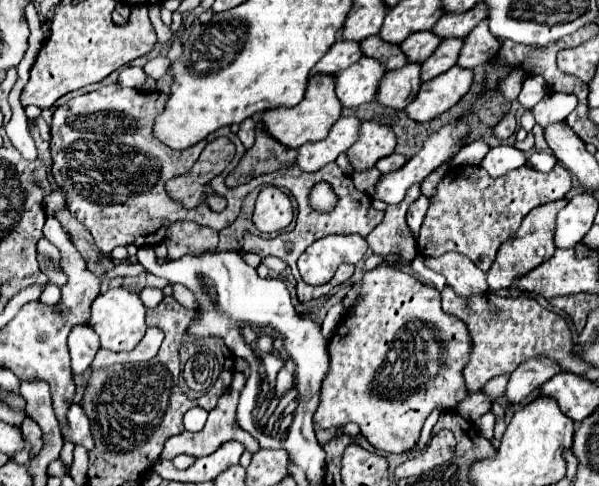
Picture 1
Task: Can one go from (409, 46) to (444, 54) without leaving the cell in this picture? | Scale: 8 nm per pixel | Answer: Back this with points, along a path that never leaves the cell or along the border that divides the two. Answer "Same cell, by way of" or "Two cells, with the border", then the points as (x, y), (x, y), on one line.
Two cells, with the border (422, 64), (423, 61), (431, 57), (442, 39)

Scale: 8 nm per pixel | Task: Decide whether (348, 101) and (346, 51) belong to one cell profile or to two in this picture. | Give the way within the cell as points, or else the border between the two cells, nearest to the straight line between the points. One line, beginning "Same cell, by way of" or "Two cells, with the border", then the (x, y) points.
Two cells, with the border (336, 75), (342, 73), (345, 69), (347, 69), (347, 67), (354, 65), (357, 61), (359, 61), (359, 59), (362, 59), (365, 55)

